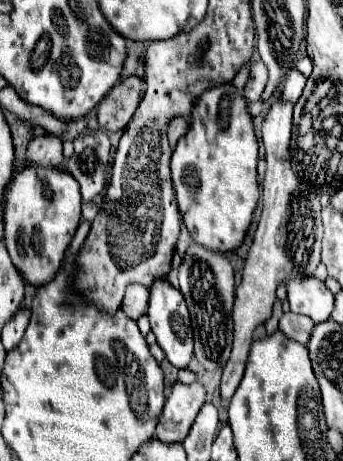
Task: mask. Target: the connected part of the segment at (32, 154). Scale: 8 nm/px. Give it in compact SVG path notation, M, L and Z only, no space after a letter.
M36 136L26 150L26 164L36 168L60 168L62 156L62 140L56 136Z

